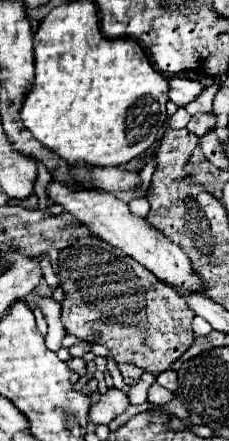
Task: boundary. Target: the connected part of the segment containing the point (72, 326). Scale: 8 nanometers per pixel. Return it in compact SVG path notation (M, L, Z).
M77 240L75 246L61 250L61 288L65 290L65 302L61 310L61 322L65 330L77 338L87 334L103 334L103 346L107 346L117 364L129 362L153 376L171 370L171 366L191 348L195 334L191 322L195 312L179 296L179 292L159 282L147 268L131 260L119 248L99 240Z

